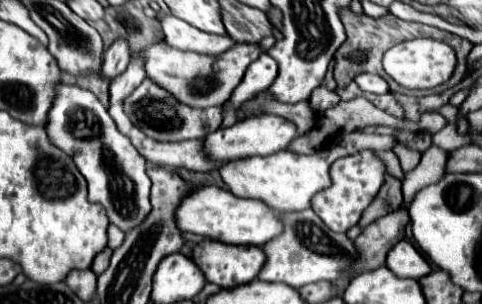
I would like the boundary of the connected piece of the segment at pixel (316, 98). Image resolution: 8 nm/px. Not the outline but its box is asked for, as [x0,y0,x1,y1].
[310,85,340,113]

